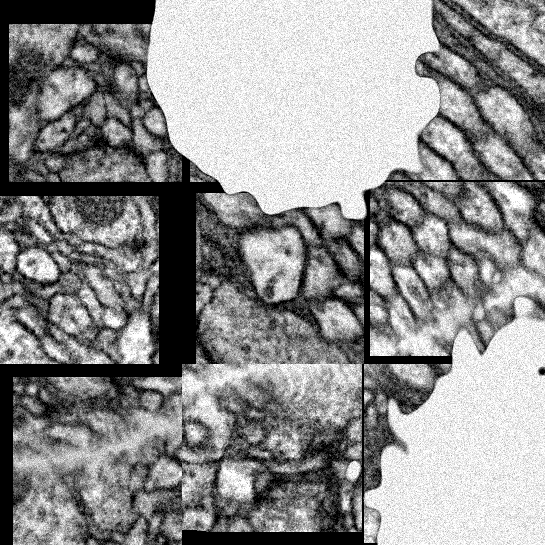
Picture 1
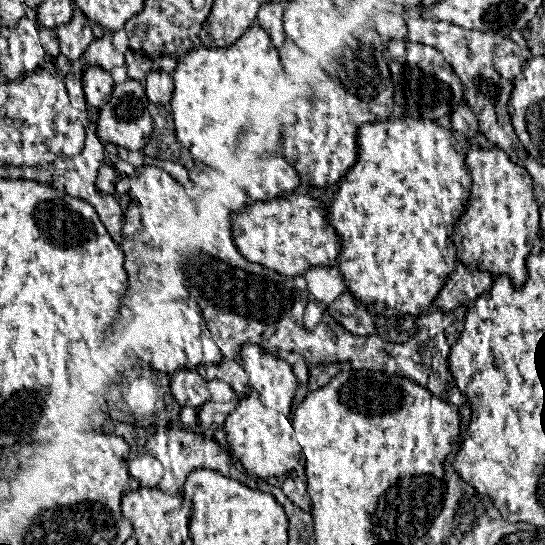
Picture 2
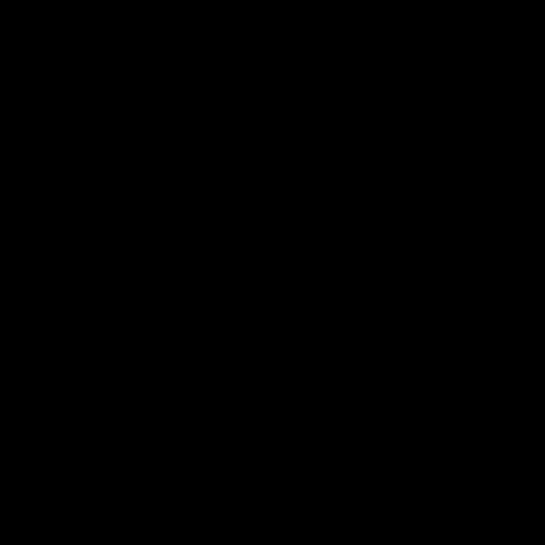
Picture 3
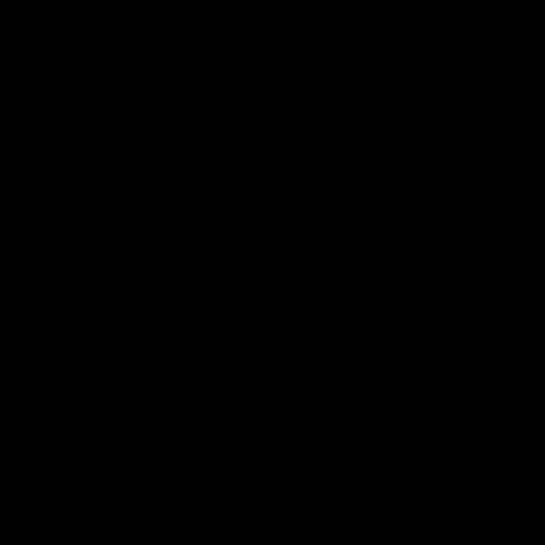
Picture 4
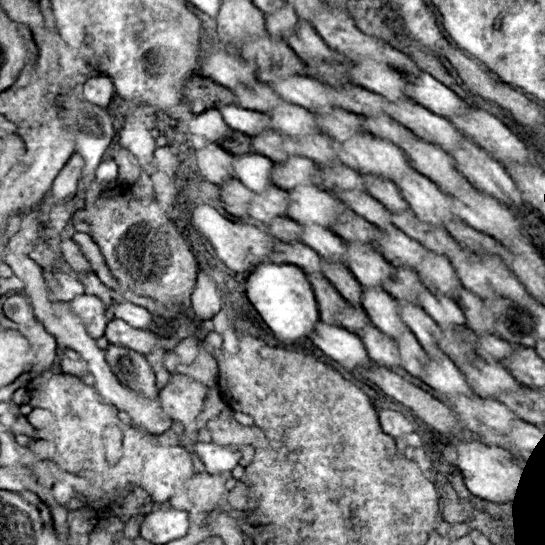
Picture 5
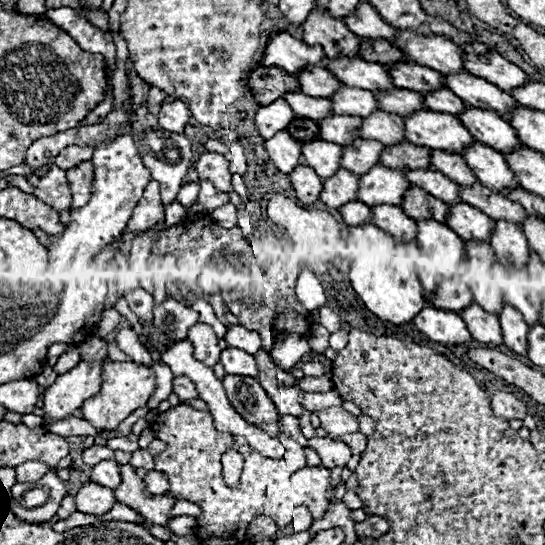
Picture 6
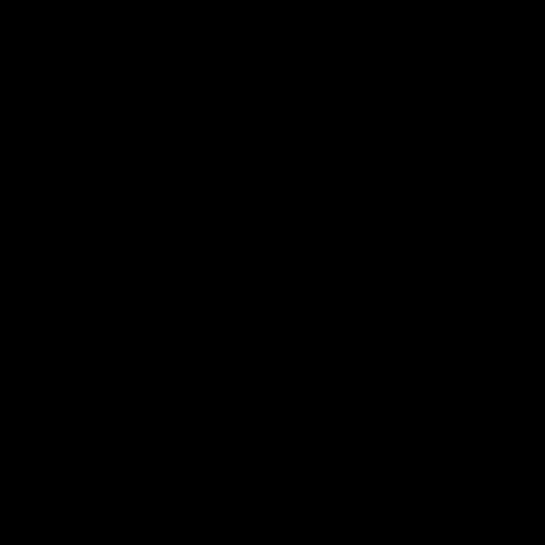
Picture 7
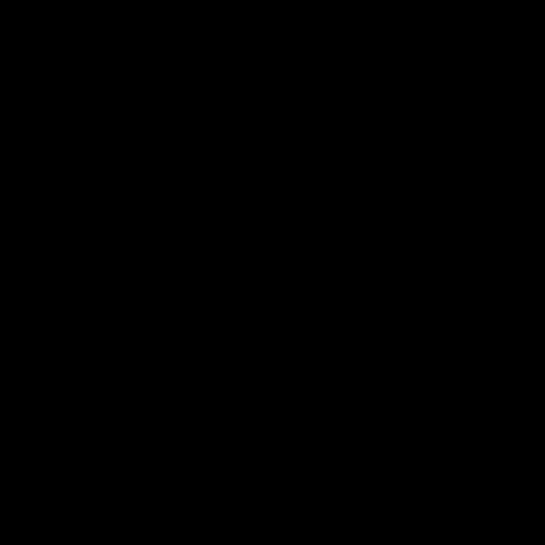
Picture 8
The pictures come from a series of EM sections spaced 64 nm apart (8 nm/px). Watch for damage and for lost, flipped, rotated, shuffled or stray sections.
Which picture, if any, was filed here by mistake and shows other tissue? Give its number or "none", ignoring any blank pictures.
2

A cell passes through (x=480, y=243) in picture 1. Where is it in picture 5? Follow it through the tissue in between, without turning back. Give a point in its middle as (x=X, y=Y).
(x=486, y=276)

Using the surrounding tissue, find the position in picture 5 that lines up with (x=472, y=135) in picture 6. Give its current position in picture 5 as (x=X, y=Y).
(x=401, y=155)

